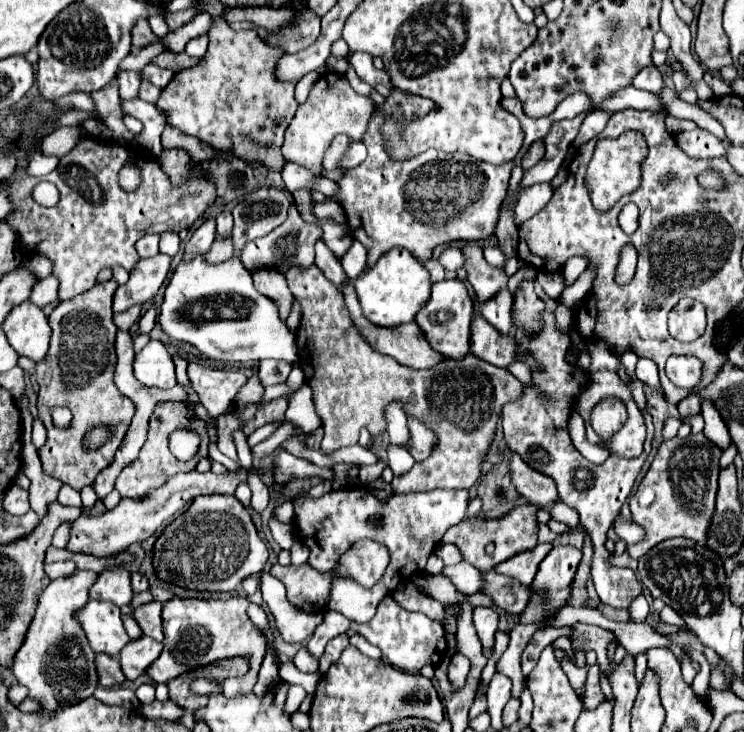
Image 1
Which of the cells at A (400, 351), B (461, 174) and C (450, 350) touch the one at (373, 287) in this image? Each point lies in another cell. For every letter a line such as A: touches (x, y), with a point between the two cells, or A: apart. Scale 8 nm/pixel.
A: touches (370, 320)
B: touches (400, 247)
C: touches (425, 303)

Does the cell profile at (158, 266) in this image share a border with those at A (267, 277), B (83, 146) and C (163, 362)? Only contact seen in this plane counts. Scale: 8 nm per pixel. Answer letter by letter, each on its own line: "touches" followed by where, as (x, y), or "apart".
A: apart
B: touches (136, 264)
C: apart

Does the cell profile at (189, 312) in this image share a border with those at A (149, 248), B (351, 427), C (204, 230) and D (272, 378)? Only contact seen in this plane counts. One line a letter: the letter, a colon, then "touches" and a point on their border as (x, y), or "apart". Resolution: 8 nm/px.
A: apart
B: touches (296, 347)
C: touches (192, 259)
D: touches (278, 359)

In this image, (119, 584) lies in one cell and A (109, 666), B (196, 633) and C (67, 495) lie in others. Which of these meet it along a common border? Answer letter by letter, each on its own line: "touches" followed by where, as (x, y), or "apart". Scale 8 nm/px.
A: apart
B: apart
C: apart

